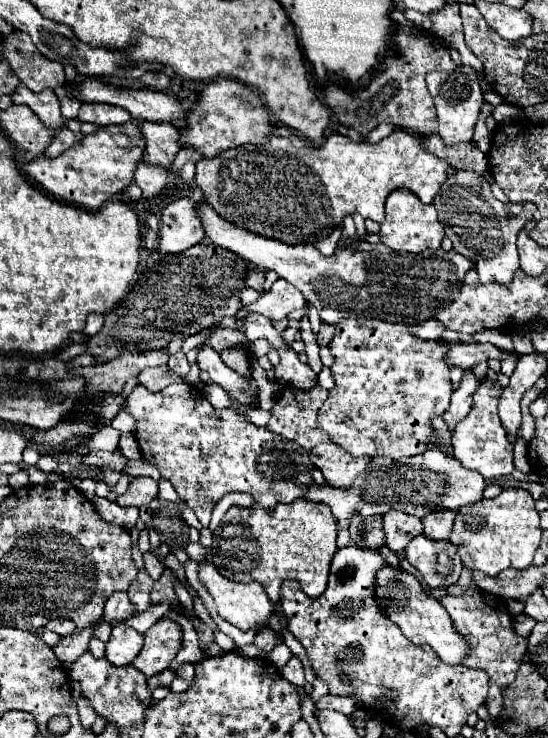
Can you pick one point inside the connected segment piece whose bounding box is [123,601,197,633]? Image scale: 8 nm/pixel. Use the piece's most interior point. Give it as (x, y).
(142, 621)

